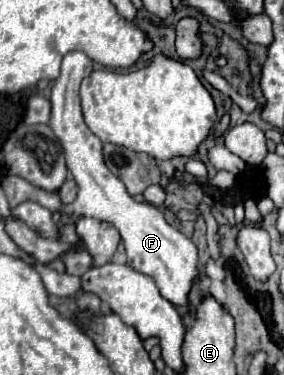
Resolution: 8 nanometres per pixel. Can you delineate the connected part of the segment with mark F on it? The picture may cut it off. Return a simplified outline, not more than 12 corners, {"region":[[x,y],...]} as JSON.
{"region":[[83,51],[63,57],[51,129],[79,195],[61,213],[111,223],[127,265],[185,305],[197,247],[135,201],[87,129]]}

